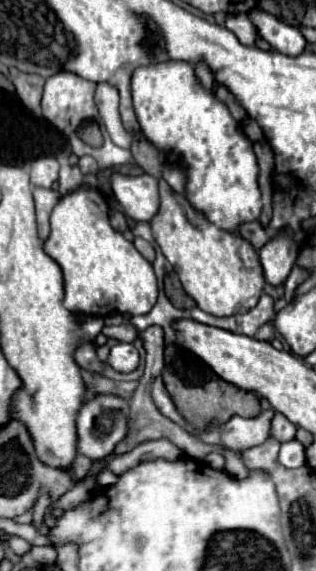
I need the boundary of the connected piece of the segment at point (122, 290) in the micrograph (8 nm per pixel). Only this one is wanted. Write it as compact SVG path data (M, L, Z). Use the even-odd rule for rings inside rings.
M77 188L59 200L51 214L51 234L45 240L45 252L63 270L63 306L73 314L105 316L109 310L147 314L157 300L153 266L137 252L133 242L111 228L107 202L97 190Z

